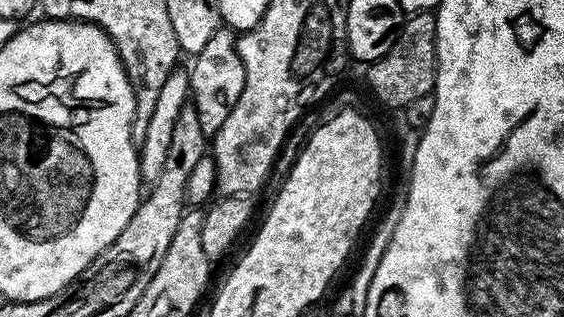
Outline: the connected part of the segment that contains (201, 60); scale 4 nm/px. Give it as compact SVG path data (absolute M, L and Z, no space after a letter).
M226 25L220 26L219 31L213 33L213 37L209 37L205 49L201 49L201 53L194 56L192 63L195 64L189 67L191 81L189 99L197 109L197 117L201 120L201 129L205 129L208 137L213 137L221 129L221 125L225 125L225 117L229 117L233 105L237 105L237 97L241 97L241 89L245 89L245 65L237 53L236 38L236 32L232 31L230 27Z

